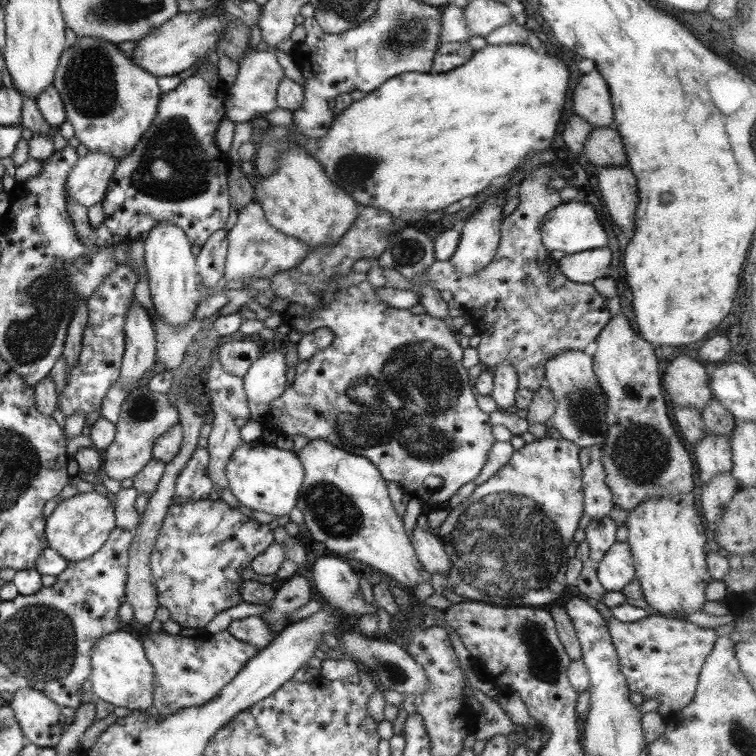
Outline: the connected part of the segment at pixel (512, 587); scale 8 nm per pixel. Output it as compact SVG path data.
M545 436L514 451L504 466L480 485L436 528L437 538L449 557L445 589L469 601L500 607L548 607L565 588L564 572L568 563L565 548L571 544L577 522L583 515L582 476L576 444Z

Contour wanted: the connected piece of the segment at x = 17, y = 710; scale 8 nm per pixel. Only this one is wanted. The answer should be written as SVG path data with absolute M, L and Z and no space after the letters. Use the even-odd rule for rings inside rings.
M31 688L17 689L9 702L15 721L29 743L54 748L61 736L61 707Z

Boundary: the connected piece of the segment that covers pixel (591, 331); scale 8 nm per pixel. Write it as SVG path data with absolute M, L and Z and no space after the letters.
M541 166L537 170L535 168L531 170L516 186L519 203L512 212L501 219L500 241L485 268L479 268L479 271L472 276L462 276L453 270L450 260L433 261L433 264L429 264L427 270L419 276L421 283L429 283L438 291L449 290L453 295L453 302L465 310L475 328L475 333L481 339L475 350L479 362L485 365L485 369L492 371L504 363L513 368L517 378L515 409L525 410L533 398L533 392L544 386L545 361L561 350L583 351L587 344L596 340L599 332L610 320L607 301L601 298L594 287L581 286L563 276L559 271L558 260L551 257L550 251L540 240L539 221L562 202L557 190L548 186L548 181L553 176L555 176L553 170Z

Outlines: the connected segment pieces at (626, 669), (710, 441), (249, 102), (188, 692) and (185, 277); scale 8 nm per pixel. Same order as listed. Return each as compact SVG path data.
M647 615L637 621L626 623L615 620L611 616L610 619L605 619L605 624L609 631L611 644L617 653L619 674L623 675L623 680L627 683L630 693L640 692L643 700L657 699L659 703L657 713L666 719L691 702L691 698L695 694L699 670L711 652L716 639L714 628L703 629L686 619L661 615Z
M703 434L699 442L695 442L692 449L695 449L695 466L697 466L697 480L699 484L705 484L711 480L711 476L719 472L731 471L731 450L729 436L711 436Z
M249 42L249 51L243 54L243 59L238 63L237 74L233 84L226 86L227 111L226 118L231 122L248 122L254 112L266 113L275 110L276 106L276 86L283 78L283 68L275 60L274 51L257 51Z
M205 630L190 637L166 632L143 632L140 635L145 658L153 670L153 708L158 716L175 714L179 708L199 707L217 696L220 688L259 652L257 647L231 636L226 630L213 634Z
M167 221L155 223L143 241L144 265L153 308L162 322L172 328L180 328L190 322L197 302L201 300L197 290L196 256L189 251L191 245L185 233Z

